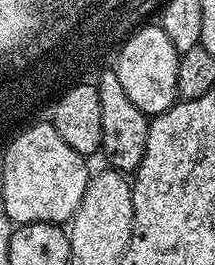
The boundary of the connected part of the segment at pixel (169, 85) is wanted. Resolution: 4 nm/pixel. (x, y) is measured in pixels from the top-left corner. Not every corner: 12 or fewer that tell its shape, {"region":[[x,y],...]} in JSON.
{"region":[[157,24],[121,43],[112,69],[153,116],[179,101],[178,60]]}

